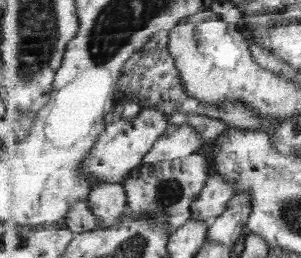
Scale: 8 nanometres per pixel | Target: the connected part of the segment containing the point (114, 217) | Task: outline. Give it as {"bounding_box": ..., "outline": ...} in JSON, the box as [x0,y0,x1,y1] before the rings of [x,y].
{"bounding_box":[88,183,129,227],"outline":[[[103,183],[94,187],[88,203],[94,214],[100,217],[101,227],[120,224],[129,205],[123,184],[111,183]]]}

